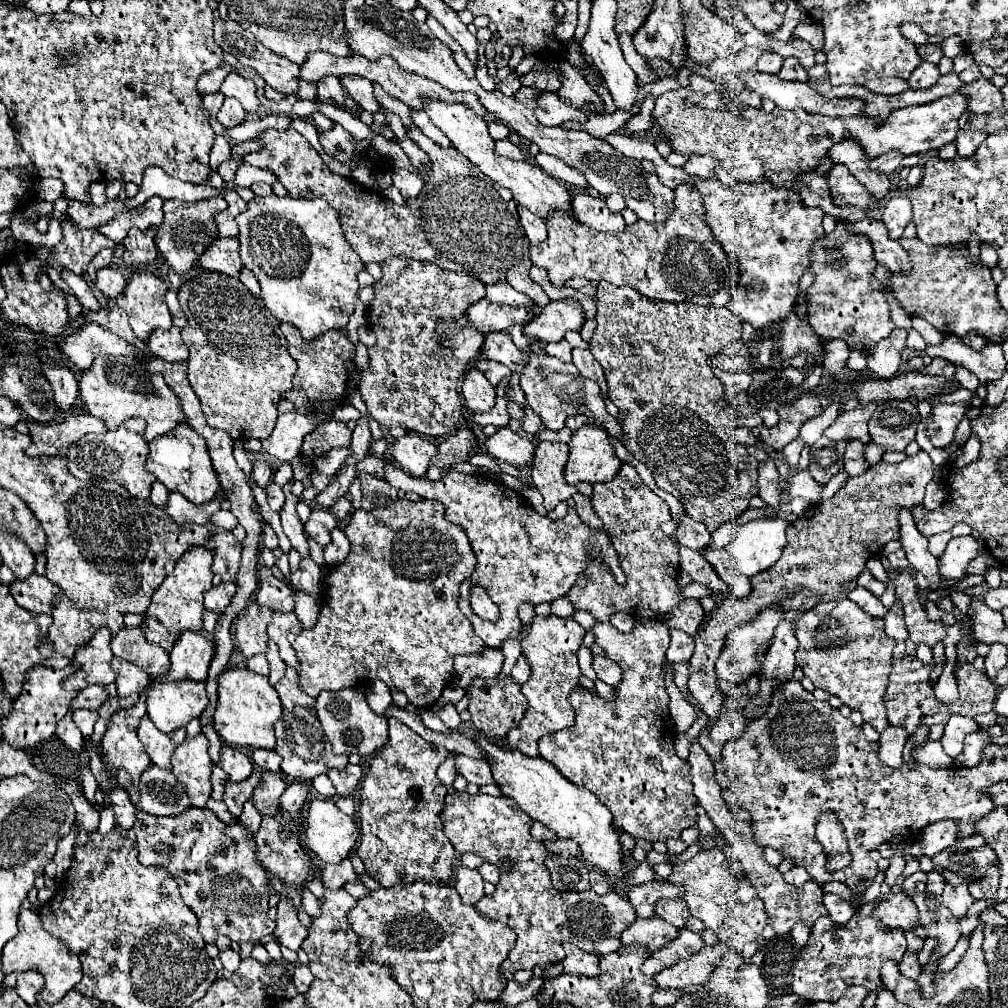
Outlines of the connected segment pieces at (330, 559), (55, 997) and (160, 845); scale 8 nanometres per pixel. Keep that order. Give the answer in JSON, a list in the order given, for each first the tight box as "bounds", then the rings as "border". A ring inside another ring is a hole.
[{"bounds":[325,528,351,566],"border":[[[335,528],[333,530],[333,544],[329,544],[329,548],[325,548],[325,560],[327,564],[335,566],[335,564],[343,564],[347,554],[351,550],[351,544],[349,544],[349,538],[345,536],[345,532],[341,528]]]},{"bounds":[3,910,81,1006],"border":[[[21,910],[19,912],[19,934],[9,940],[3,948],[3,972],[25,972],[25,970],[35,970],[41,972],[45,978],[45,990],[43,990],[43,1000],[47,1006],[53,1006],[59,1002],[79,980],[81,980],[81,962],[79,958],[55,936],[51,936],[41,920],[39,914],[33,910]]]},{"bounds":[133,808,273,944],"border":[[[191,808],[181,816],[153,816],[139,810],[133,832],[137,836],[141,864],[157,864],[173,872],[185,904],[189,904],[199,918],[199,932],[207,944],[215,942],[217,936],[229,936],[233,942],[243,944],[259,942],[263,936],[273,934],[273,920],[267,916],[271,884],[265,868],[255,860],[255,840],[239,822],[227,826],[209,808]]]}]

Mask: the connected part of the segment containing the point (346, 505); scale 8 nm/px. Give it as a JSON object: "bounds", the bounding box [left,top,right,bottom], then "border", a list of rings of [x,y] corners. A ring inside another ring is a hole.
{"bounds":[331,498,351,522],"border":[[[339,498],[339,502],[331,508],[331,514],[339,520],[339,522],[347,522],[349,514],[351,514],[351,502],[347,498]]]}

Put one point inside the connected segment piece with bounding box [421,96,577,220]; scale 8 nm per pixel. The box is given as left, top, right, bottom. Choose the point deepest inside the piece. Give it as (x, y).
(532, 188)

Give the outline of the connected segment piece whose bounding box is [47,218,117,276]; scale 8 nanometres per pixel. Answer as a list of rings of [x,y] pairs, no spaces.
[[[65,218],[61,222],[63,238],[57,246],[53,246],[47,264],[61,272],[64,268],[83,276],[87,272],[89,260],[103,248],[117,248],[113,240],[99,234],[97,230],[79,228],[73,220]]]

